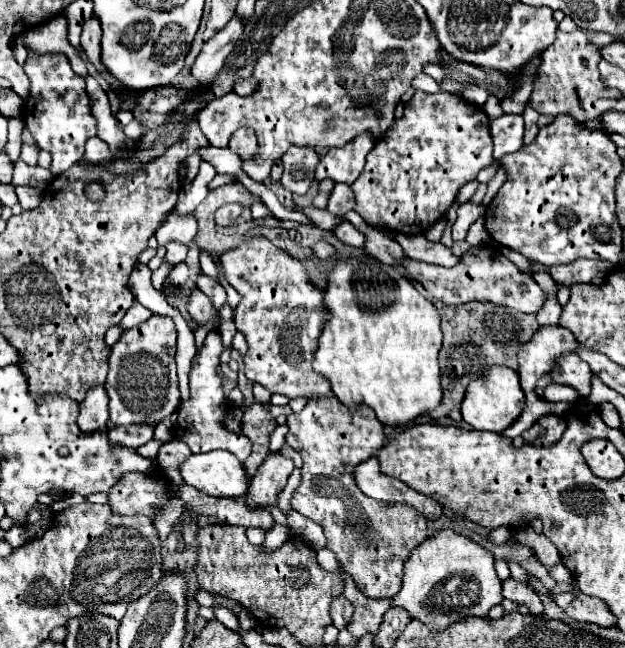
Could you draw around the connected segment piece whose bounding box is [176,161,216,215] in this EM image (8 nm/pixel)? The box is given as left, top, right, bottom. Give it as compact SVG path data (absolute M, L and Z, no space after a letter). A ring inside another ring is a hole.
M202 161L196 179L180 189L180 197L178 197L178 203L176 203L178 213L186 215L186 213L194 211L196 205L198 205L200 201L204 201L204 197L208 195L208 183L210 183L214 177L216 177L216 169L214 169L208 161Z

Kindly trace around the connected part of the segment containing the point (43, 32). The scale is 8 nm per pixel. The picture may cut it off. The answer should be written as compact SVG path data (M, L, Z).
M64 13L56 15L50 19L50 23L46 23L42 29L26 33L24 35L24 47L38 51L38 53L50 53L50 51L58 51L64 53L70 59L70 65L76 73L80 73L80 77L86 77L86 65L80 59L80 53L76 47L70 45L68 41L68 19Z

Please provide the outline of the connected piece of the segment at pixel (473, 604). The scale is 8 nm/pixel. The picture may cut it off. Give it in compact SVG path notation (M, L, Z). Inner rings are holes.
M452 529L436 531L404 563L402 589L394 597L396 607L404 607L412 619L420 619L432 629L444 629L460 617L484 617L490 607L502 603L502 581L494 569L494 555L470 537Z

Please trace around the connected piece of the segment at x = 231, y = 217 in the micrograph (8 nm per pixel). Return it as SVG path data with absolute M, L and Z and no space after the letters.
M226 203L226 205L222 205L218 211L216 211L216 223L218 225L232 225L238 217L240 217L240 213L242 213L242 205L240 203Z

